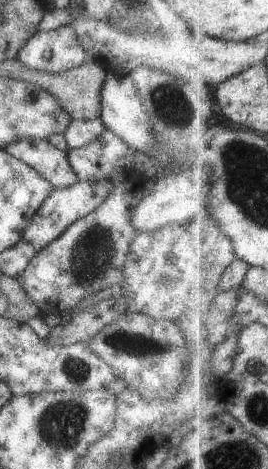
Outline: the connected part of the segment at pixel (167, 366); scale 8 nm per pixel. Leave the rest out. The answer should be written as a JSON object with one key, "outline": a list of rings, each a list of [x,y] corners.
{"outline":[[[143,313],[124,314],[88,343],[92,351],[120,373],[127,383],[134,382],[148,389],[143,392],[147,400],[171,399],[181,386],[183,368],[191,353],[176,321],[157,320]]]}

